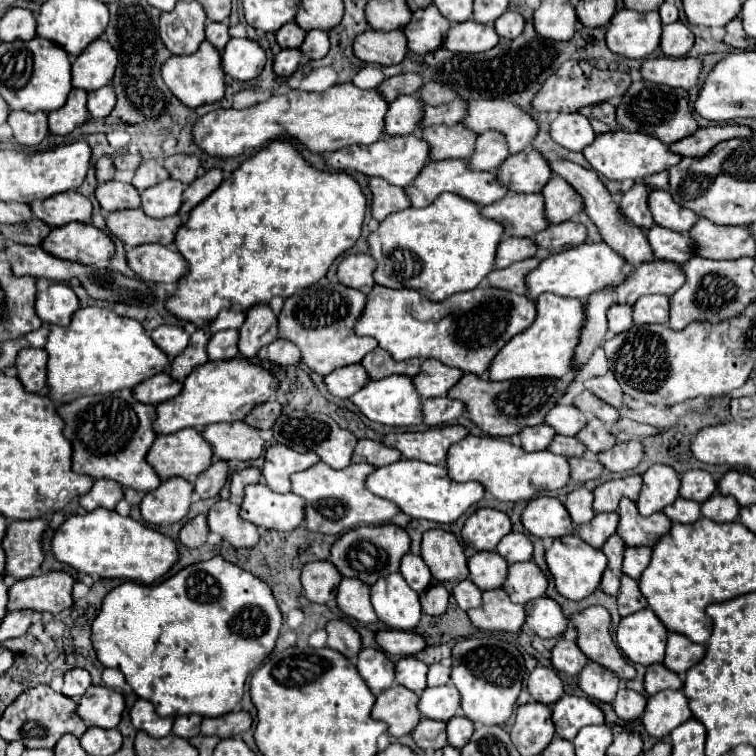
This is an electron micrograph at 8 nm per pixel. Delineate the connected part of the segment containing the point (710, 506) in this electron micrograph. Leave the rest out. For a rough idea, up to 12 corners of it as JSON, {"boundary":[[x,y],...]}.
{"boundary":[[722,494],[700,504],[702,516],[714,522],[734,522],[738,502]]}

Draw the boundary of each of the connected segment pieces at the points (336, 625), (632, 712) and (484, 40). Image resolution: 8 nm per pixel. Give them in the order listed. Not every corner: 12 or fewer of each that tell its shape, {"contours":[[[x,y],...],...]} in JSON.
{"contours":[[[348,622],[326,624],[328,648],[354,660],[360,634]],[[620,688],[614,712],[622,720],[638,720],[646,698],[634,690]],[[450,26],[442,48],[476,54],[498,44],[492,26]]]}

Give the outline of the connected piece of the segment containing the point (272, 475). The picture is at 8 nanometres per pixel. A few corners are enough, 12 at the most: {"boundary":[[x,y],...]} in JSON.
{"boundary":[[282,444],[270,446],[262,468],[274,492],[290,492],[290,476],[320,462]]}

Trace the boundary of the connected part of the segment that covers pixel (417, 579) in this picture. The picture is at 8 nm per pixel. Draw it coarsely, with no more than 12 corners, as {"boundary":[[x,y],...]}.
{"boundary":[[404,554],[400,574],[414,592],[428,588],[432,576],[422,556]]}

